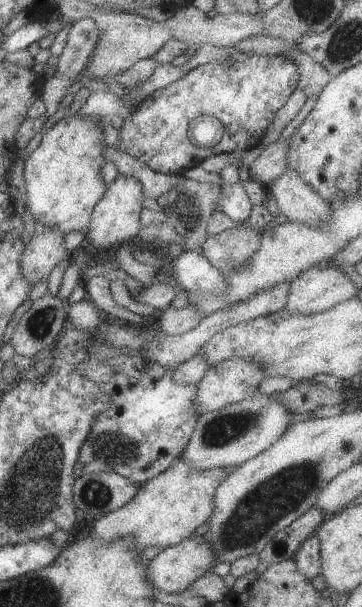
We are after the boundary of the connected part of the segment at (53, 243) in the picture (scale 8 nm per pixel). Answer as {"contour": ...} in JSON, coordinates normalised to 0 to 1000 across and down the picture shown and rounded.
{"contour":[[[99,366],[94,387],[72,392],[58,451],[80,468],[97,468],[133,458],[144,445],[191,420],[180,410],[177,386],[163,376],[130,376]]]}

